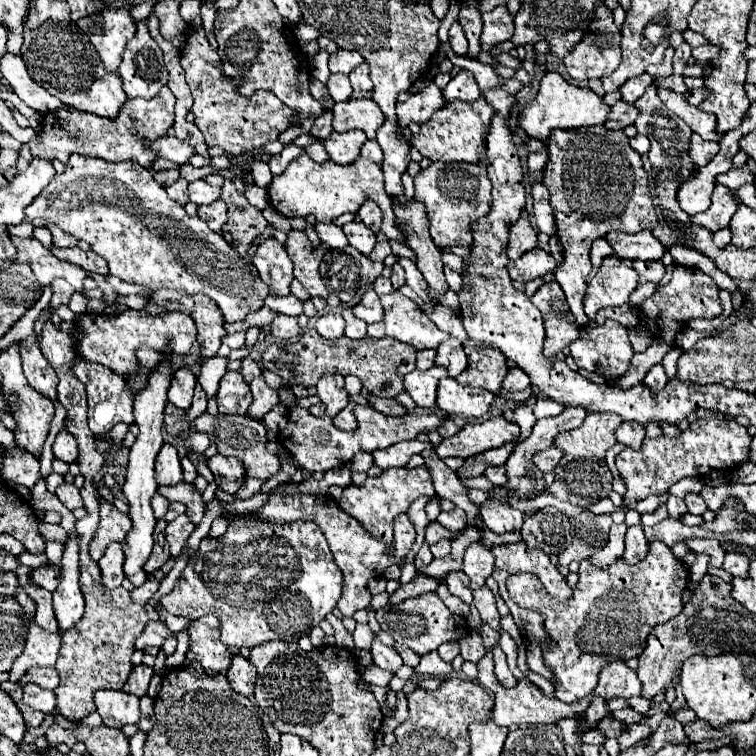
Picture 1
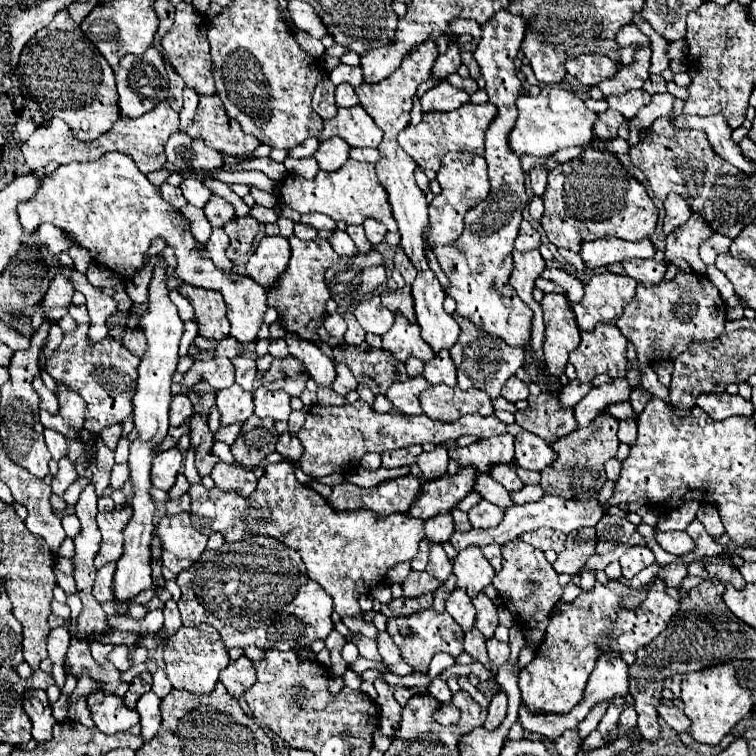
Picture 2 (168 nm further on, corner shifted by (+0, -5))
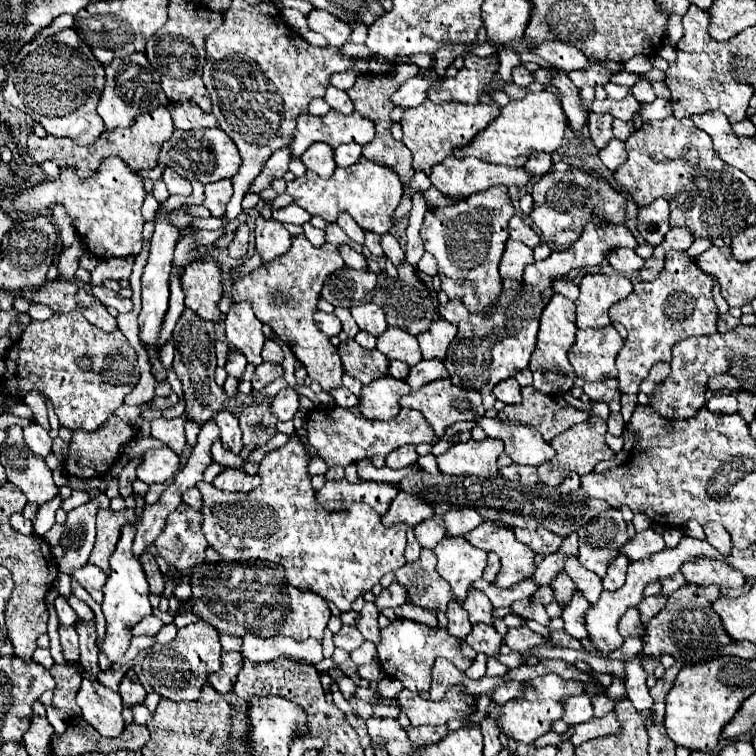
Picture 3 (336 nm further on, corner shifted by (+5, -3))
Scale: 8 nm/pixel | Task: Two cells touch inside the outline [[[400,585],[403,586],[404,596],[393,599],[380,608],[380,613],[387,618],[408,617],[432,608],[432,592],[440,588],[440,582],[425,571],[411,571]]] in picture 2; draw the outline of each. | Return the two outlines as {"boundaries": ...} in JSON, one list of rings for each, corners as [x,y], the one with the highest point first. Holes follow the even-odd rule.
{"boundaries":[[[[411,571],[400,585],[405,598],[418,598],[440,588],[440,582],[425,571]]],[[[432,593],[418,598],[400,597],[391,600],[389,604],[383,604],[383,608],[380,608],[380,613],[385,614],[387,618],[408,617],[412,616],[412,614],[420,613],[422,610],[432,608],[433,603],[434,596]]]]}

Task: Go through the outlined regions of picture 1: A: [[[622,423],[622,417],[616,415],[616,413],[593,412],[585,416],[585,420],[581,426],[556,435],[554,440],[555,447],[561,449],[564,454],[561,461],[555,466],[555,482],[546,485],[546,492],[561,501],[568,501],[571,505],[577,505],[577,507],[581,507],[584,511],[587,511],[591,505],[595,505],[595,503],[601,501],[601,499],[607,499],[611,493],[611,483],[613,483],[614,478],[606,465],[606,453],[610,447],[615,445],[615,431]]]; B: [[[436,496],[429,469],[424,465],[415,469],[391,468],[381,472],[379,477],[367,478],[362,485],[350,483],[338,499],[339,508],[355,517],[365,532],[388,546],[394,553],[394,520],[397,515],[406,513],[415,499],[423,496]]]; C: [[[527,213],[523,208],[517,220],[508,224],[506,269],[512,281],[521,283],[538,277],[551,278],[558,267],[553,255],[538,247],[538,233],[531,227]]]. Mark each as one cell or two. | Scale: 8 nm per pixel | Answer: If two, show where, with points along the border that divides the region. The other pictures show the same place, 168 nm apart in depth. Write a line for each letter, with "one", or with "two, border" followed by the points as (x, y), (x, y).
A: one
B: one
C: two, border (537, 246), (521, 256), (508, 261)

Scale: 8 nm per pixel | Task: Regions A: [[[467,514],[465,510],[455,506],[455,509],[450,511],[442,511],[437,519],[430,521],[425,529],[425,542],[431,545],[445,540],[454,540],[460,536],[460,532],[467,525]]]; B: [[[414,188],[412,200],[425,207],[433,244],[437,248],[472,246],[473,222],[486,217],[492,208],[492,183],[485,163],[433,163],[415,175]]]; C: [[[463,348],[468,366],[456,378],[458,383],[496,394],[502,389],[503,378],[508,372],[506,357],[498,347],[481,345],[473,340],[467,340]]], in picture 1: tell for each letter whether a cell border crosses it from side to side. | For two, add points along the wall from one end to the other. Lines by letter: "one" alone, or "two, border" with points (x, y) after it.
A: two, border (436, 519), (438, 523), (449, 530), (459, 533)
B: one
C: one

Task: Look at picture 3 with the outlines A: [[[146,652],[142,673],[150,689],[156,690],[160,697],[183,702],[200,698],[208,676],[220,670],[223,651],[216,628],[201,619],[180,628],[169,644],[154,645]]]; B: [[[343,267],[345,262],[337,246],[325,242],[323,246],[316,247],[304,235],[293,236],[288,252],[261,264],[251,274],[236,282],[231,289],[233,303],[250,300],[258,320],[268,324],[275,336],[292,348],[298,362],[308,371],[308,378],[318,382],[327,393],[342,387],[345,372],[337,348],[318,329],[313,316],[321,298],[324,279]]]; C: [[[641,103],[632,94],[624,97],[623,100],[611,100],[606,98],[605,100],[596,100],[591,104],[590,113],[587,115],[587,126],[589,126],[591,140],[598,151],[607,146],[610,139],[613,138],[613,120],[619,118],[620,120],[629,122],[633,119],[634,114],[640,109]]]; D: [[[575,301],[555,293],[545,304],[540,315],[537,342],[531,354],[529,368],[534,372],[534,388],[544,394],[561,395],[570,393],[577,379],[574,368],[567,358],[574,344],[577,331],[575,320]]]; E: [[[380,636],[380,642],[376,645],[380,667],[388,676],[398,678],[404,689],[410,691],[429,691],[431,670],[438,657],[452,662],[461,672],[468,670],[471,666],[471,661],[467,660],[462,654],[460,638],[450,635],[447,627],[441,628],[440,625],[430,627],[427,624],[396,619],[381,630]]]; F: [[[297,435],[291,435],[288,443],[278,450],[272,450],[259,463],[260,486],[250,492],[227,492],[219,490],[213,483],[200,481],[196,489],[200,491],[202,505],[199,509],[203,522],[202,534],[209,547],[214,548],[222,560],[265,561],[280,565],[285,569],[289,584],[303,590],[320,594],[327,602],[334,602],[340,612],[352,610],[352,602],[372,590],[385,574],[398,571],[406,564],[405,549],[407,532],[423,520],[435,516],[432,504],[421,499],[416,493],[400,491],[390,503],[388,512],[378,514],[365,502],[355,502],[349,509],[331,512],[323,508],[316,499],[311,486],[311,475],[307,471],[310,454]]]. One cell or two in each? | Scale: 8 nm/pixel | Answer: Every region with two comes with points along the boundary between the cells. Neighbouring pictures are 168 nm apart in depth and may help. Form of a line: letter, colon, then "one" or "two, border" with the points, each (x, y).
A: one
B: one
C: two, border (590, 111), (598, 113), (607, 112), (614, 119)
D: one
E: one
F: two, border (381, 515), (382, 521), (387, 525), (401, 521), (411, 527)

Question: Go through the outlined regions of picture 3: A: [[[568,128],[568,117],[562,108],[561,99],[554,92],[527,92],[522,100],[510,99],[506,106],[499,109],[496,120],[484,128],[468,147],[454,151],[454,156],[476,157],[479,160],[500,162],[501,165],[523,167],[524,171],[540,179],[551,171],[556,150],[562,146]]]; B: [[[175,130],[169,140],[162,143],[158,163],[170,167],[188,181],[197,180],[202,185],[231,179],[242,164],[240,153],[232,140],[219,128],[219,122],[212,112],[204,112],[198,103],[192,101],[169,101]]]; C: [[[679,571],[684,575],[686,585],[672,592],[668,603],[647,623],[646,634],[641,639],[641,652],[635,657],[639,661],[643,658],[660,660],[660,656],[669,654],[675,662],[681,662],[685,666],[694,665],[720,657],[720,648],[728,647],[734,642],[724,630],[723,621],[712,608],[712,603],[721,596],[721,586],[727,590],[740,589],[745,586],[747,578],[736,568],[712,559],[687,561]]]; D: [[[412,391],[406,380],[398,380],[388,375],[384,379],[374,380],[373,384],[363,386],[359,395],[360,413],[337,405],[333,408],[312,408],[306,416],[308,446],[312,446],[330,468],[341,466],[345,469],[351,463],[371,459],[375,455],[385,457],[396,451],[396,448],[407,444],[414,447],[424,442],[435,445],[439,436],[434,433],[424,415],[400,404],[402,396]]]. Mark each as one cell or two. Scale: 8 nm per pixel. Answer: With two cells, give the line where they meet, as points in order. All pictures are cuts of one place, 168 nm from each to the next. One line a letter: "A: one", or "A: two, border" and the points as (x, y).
A: two, border (554, 156), (539, 152), (533, 154), (523, 166)
B: two, border (218, 128), (208, 127), (200, 130), (175, 129)
C: two, border (686, 583), (696, 585), (714, 584), (719, 587)
D: two, border (402, 406), (397, 415), (386, 420), (366, 417), (359, 413)

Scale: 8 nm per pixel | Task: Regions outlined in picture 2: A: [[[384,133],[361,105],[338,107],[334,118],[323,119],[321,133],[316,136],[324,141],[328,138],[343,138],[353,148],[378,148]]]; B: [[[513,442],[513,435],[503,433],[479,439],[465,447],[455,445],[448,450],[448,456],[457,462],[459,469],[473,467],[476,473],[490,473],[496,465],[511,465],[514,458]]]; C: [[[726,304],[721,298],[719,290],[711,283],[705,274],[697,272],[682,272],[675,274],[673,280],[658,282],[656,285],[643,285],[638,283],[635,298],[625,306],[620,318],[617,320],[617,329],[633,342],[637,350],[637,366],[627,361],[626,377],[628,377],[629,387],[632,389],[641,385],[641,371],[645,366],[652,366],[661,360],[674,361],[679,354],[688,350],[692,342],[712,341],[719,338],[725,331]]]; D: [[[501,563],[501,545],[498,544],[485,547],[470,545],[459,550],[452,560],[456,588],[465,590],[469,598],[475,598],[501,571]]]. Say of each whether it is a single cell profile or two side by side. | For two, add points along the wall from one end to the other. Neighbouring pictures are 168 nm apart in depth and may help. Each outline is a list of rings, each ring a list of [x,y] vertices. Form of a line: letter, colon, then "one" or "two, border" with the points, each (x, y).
A: one
B: one
C: one
D: two, border (482, 547), (481, 553), (495, 573)

